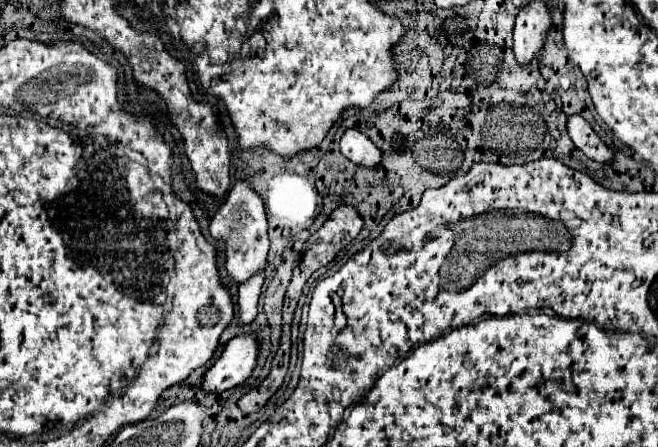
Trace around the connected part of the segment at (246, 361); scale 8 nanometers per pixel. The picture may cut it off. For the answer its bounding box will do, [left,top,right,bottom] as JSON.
[204,332,260,392]

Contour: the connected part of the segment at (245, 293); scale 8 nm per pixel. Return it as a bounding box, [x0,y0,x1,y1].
[238,270,264,324]

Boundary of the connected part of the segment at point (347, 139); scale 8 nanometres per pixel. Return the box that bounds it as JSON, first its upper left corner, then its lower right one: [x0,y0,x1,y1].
[340,128,382,166]

